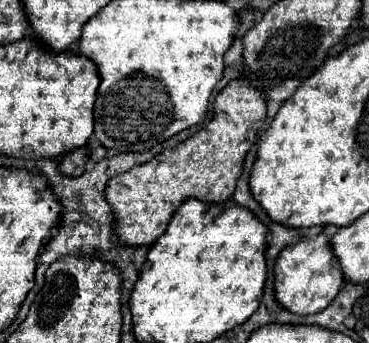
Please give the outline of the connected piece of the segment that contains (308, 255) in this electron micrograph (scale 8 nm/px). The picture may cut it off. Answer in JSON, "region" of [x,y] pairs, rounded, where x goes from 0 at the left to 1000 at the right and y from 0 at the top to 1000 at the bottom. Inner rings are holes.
{"region":[[[870,676],[848,694],[821,694],[794,723],[789,723],[789,711],[772,717],[751,752],[751,770],[745,770],[745,863],[778,904],[789,904],[799,915],[848,915],[848,910],[875,904],[913,863],[924,834],[930,834],[930,793],[919,793],[919,758],[908,758],[908,741],[897,735],[897,694],[886,694],[881,676]]]}

